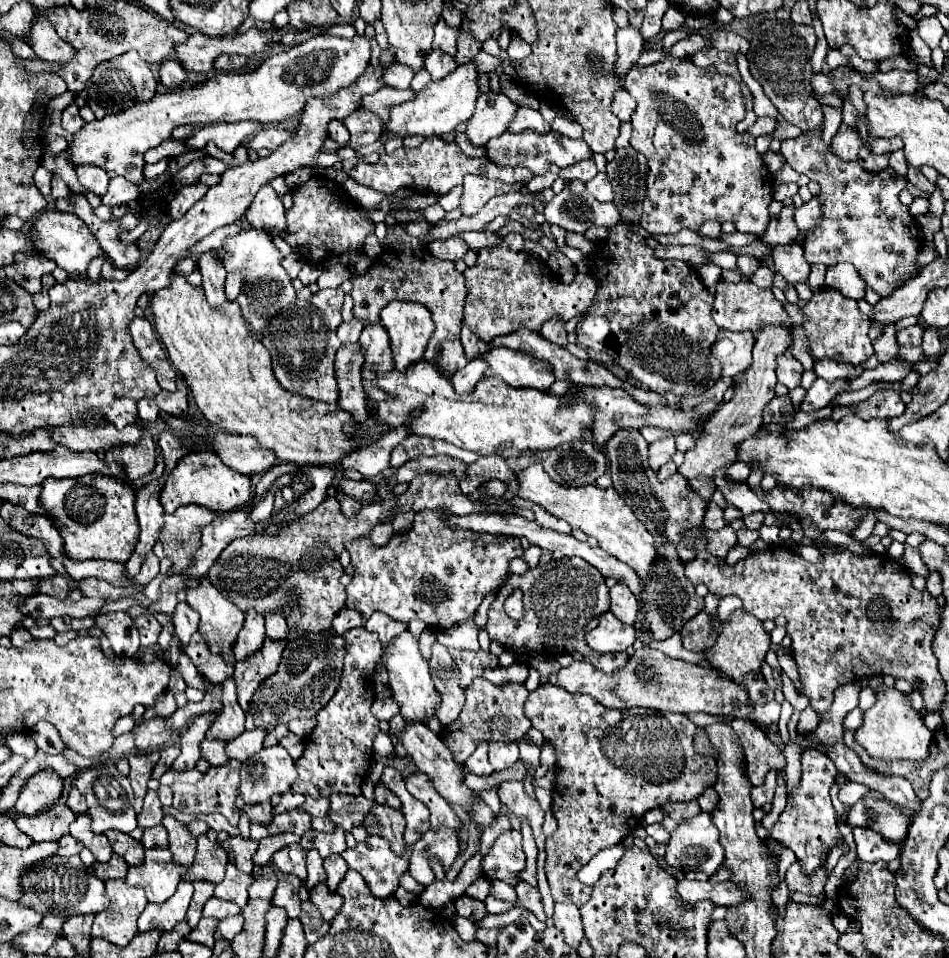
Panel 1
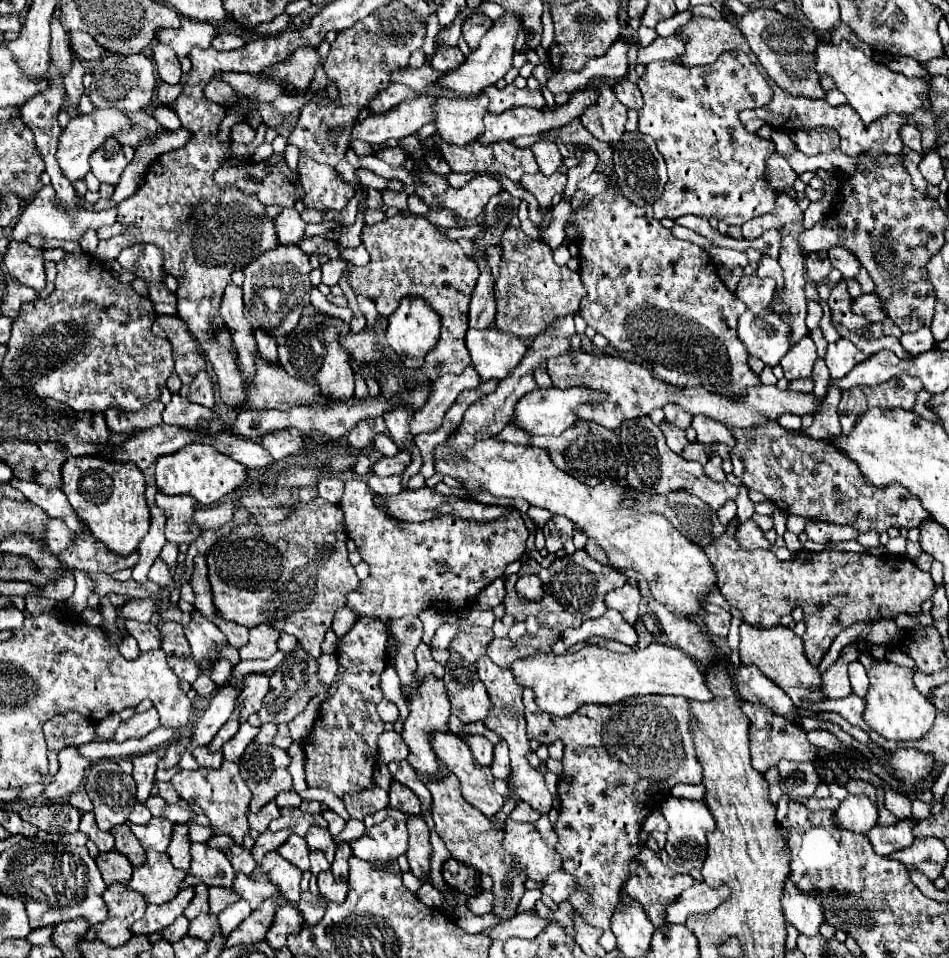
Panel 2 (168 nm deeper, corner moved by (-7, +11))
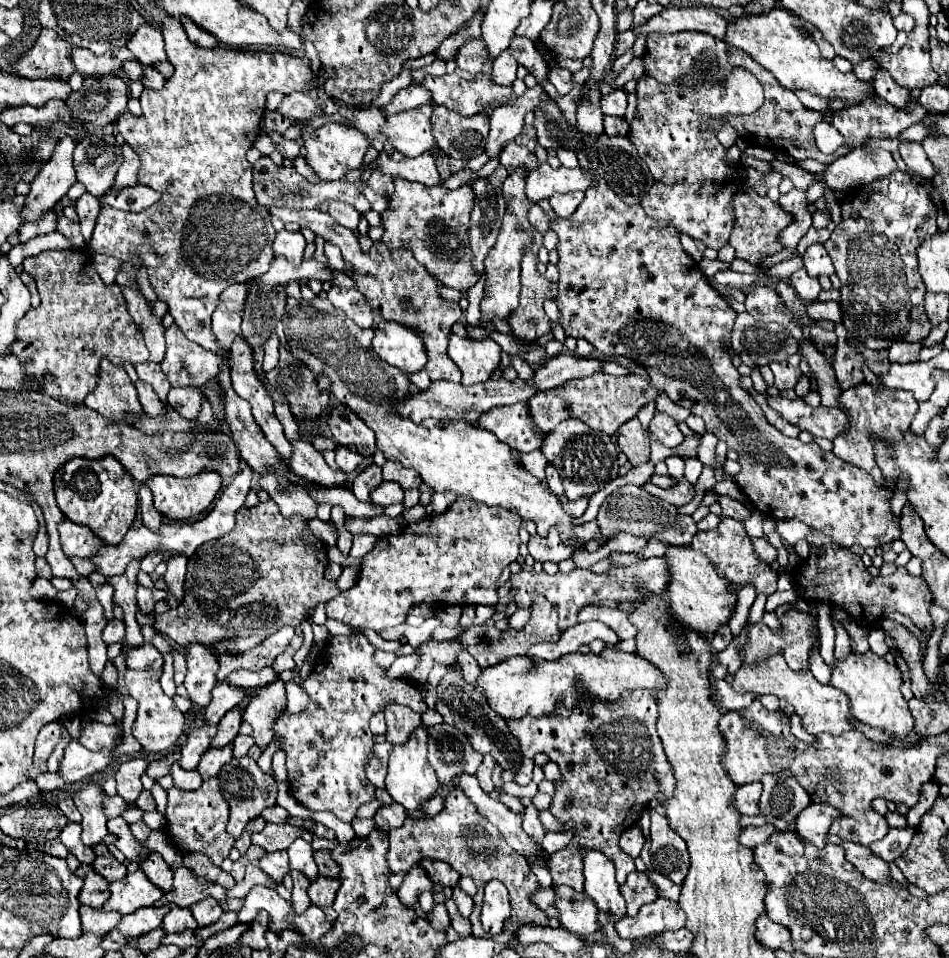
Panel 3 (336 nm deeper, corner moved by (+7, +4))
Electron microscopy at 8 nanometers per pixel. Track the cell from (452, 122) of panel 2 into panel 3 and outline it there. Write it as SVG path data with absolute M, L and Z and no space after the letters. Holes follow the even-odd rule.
M422 105L410 111L388 115L382 133L396 151L406 157L418 157L436 145L430 129L430 115L432 105Z

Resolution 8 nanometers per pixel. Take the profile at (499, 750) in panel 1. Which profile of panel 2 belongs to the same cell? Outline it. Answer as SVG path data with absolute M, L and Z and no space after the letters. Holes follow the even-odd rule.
M500 740L494 746L494 762L492 762L492 774L496 778L506 780L510 774L510 758L508 758L508 744L504 744L504 740Z

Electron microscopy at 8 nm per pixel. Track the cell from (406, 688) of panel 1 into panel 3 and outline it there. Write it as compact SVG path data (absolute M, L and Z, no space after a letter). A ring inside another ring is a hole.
M416 729L406 745L394 747L390 753L390 763L388 763L388 775L386 775L386 791L392 795L396 803L400 803L406 811L408 817L412 819L426 819L426 811L422 805L436 793L438 781L434 775L434 769L426 763L426 743L428 743L428 733L426 729Z

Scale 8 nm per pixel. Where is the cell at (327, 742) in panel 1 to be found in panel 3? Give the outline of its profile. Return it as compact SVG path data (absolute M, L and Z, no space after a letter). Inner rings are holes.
M362 633L334 637L316 659L312 675L302 681L302 689L310 697L306 709L300 715L290 715L284 709L274 723L274 733L282 739L286 753L288 785L296 801L310 811L330 811L342 821L352 821L358 807L376 797L376 787L370 787L364 771L374 747L370 717L392 701L416 713L428 709L418 683L390 679L386 669L374 663L374 651L376 647Z

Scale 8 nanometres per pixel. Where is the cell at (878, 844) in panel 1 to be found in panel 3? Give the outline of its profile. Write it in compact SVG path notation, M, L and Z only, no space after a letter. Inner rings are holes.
M902 827L902 829L890 829L886 833L886 837L882 837L880 841L872 843L870 849L882 857L884 861L894 861L896 857L900 857L906 847L910 845L910 839L914 837L914 829L912 827Z

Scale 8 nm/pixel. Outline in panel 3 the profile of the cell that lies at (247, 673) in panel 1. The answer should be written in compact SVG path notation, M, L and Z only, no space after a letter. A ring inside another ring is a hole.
M236 707L232 711L228 711L220 723L218 723L218 733L216 737L212 739L212 747L224 747L228 745L236 735L238 735L238 729L240 729L240 723L242 723L242 711Z

